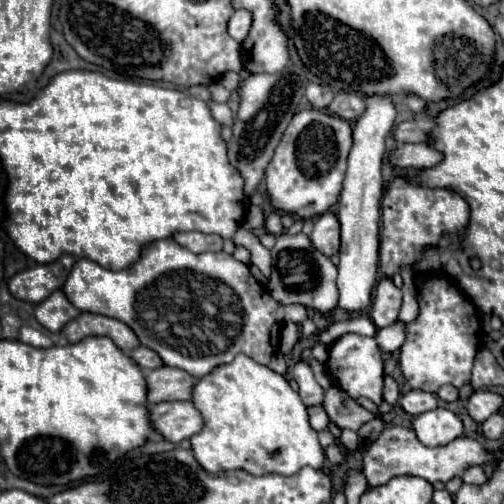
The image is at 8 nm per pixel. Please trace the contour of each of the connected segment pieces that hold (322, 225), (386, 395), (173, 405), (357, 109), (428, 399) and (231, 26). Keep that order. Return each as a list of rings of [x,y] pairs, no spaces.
[[[332,212],[322,214],[310,234],[310,242],[324,256],[332,256],[340,248],[340,224]]]
[[[386,375],[384,379],[383,399],[389,404],[397,404],[401,396],[399,386],[391,375]]]
[[[162,402],[148,406],[152,428],[162,434],[164,440],[178,444],[184,438],[194,436],[202,428],[202,416],[192,402]]]
[[[340,92],[340,94],[334,96],[334,100],[328,106],[328,110],[332,114],[340,116],[346,122],[354,122],[364,112],[364,98],[362,96],[354,96],[354,94]]]
[[[410,390],[408,394],[404,394],[400,398],[400,406],[404,408],[404,412],[412,414],[412,416],[418,416],[426,410],[432,410],[438,406],[436,402],[436,396],[430,394],[430,392],[422,392],[422,390]]]
[[[236,10],[230,20],[228,20],[228,34],[236,40],[236,42],[242,42],[246,36],[248,36],[248,30],[250,30],[250,24],[252,24],[252,16],[248,10]]]

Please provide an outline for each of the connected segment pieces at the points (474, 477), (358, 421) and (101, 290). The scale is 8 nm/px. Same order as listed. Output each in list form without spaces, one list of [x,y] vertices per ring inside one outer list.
[[[470,466],[466,468],[466,472],[462,474],[462,480],[466,484],[484,484],[486,482],[486,474],[482,470],[482,466]]]
[[[332,386],[332,388],[326,390],[326,394],[324,394],[324,408],[326,408],[330,420],[338,428],[358,430],[362,424],[366,424],[366,422],[370,422],[374,418],[372,412],[368,412],[362,406],[358,406],[352,398],[348,398],[336,386]]]
[[[172,238],[144,244],[140,258],[124,270],[100,268],[88,258],[76,260],[62,286],[62,292],[82,312],[94,312],[124,322],[134,330],[140,344],[154,350],[166,366],[186,370],[194,378],[202,378],[218,364],[232,362],[234,356],[240,352],[244,352],[258,364],[268,364],[270,356],[276,352],[282,324],[286,320],[302,324],[302,320],[308,318],[306,306],[302,304],[280,306],[250,274],[248,266],[234,260],[230,254],[192,254],[188,248],[182,248]]]

